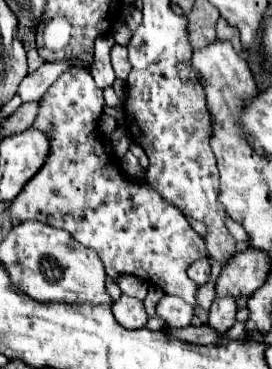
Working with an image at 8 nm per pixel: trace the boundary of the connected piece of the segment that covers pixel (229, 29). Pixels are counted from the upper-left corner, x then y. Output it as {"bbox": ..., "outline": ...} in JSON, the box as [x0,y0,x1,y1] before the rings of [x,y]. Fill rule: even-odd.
{"bbox":[216,17,240,51],"outline":[[[220,17],[220,19],[218,19],[218,25],[216,25],[216,33],[218,33],[218,37],[220,37],[220,39],[228,39],[228,41],[232,41],[232,43],[236,45],[236,51],[240,51],[238,31],[236,31],[236,27],[228,25],[228,21],[226,21],[224,17]]]}

